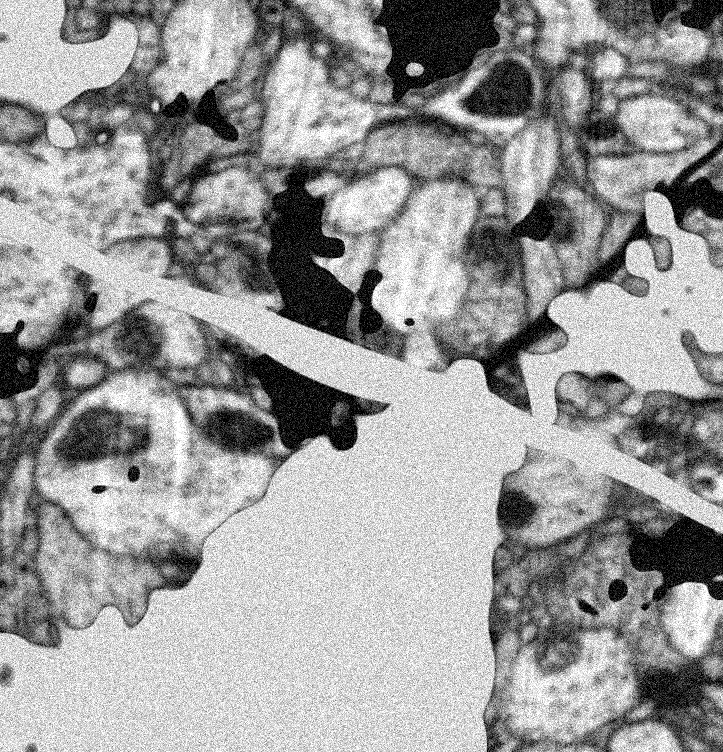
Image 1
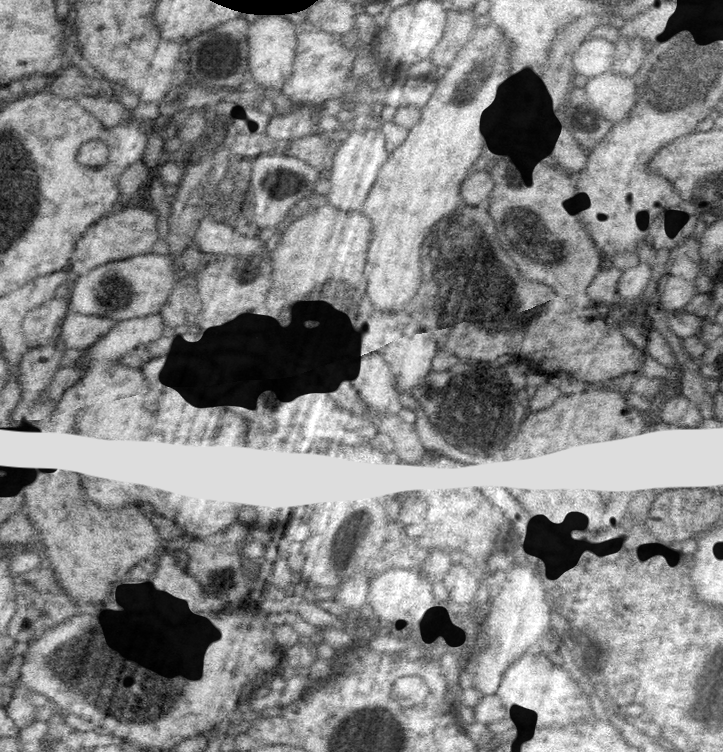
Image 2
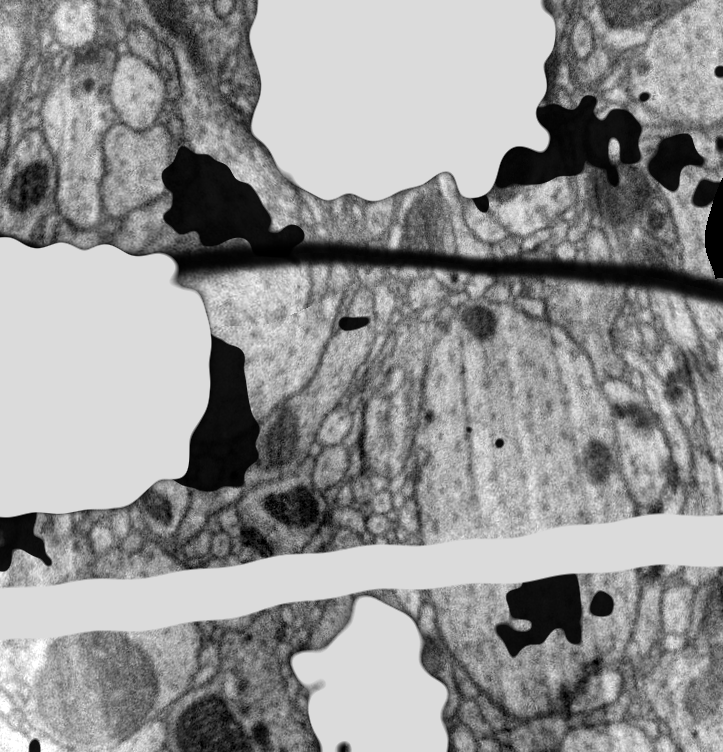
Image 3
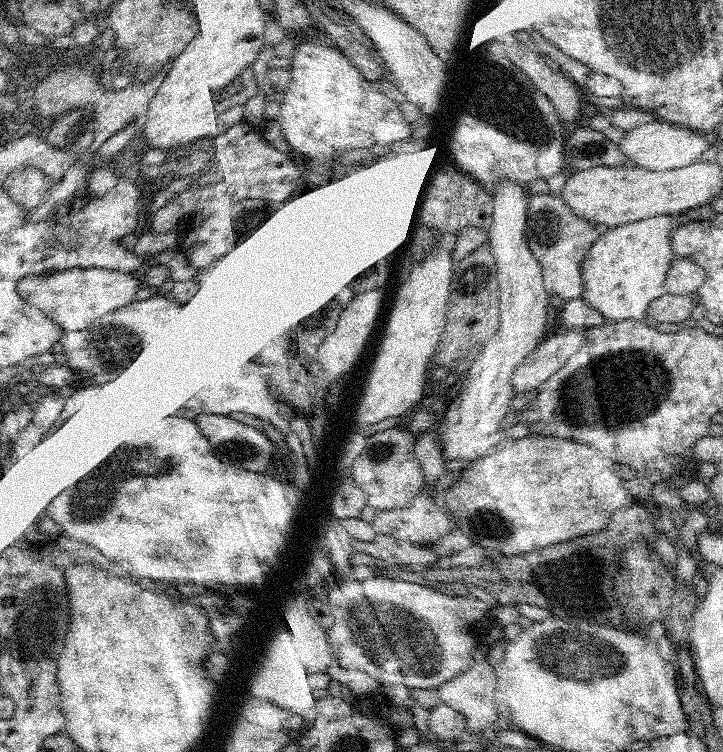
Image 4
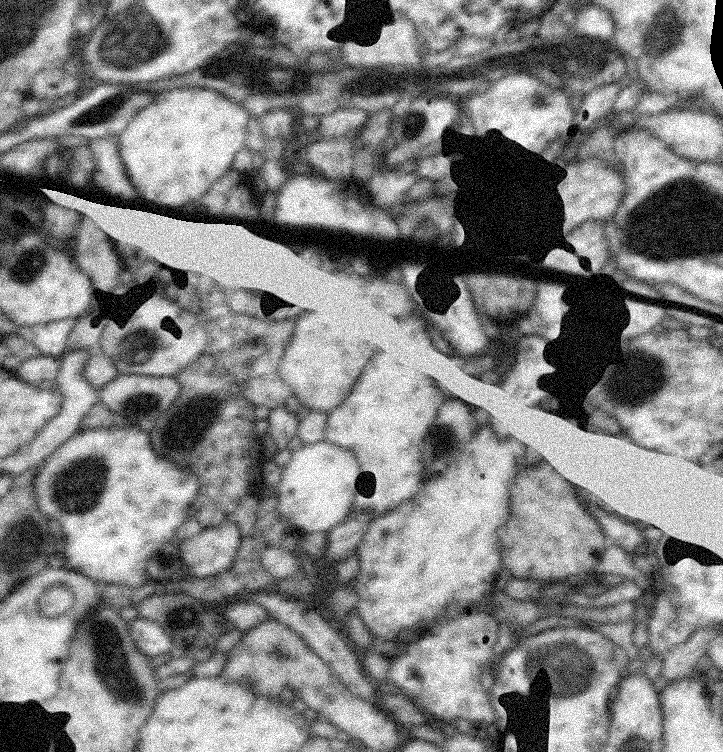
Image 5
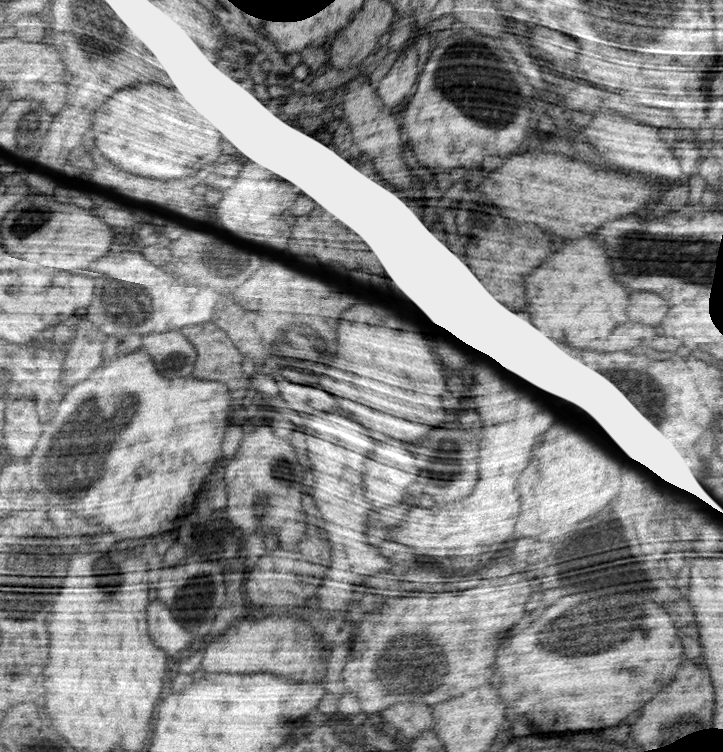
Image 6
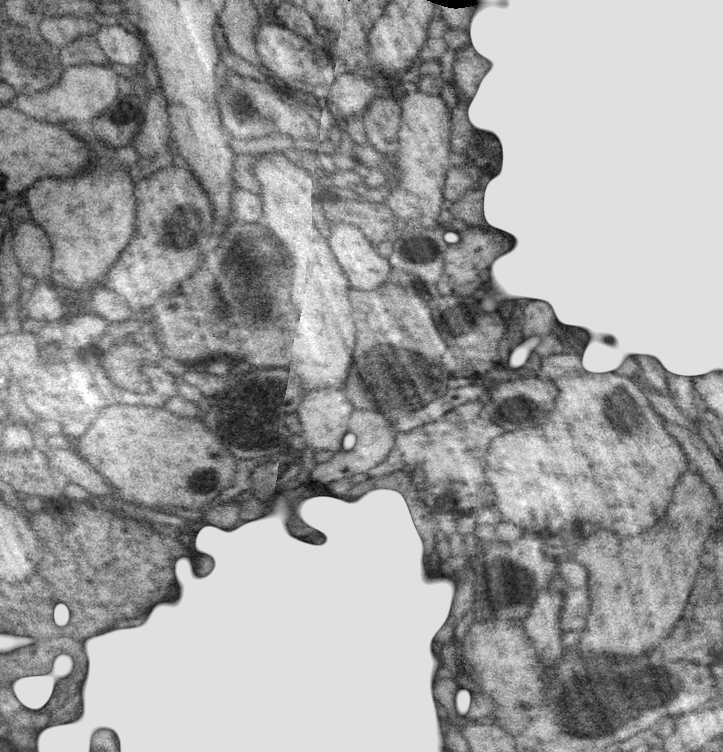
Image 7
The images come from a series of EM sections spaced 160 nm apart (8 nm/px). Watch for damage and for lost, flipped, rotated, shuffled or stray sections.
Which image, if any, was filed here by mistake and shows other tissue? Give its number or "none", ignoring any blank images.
3

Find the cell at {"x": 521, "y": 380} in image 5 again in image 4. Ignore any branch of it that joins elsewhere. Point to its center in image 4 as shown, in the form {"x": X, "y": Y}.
{"x": 548, "y": 357}

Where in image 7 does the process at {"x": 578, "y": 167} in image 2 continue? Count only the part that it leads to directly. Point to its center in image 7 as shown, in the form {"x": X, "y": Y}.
{"x": 155, "y": 131}

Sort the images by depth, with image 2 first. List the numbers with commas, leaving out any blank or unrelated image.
2, 7, 1, 4, 6, 5

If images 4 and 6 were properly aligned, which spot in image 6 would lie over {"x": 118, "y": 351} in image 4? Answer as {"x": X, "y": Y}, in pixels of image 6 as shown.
{"x": 128, "y": 307}

